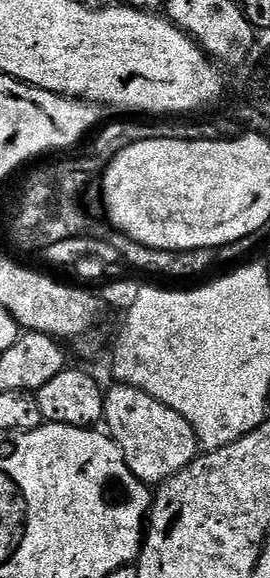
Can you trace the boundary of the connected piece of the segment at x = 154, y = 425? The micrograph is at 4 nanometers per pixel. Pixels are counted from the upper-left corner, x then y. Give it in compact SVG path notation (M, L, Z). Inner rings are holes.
M118 382L112 383L112 385L111 389L109 387L106 389L103 397L102 423L111 439L117 442L121 454L125 454L125 462L129 466L129 470L133 470L135 477L148 486L158 486L169 477L176 476L178 472L188 468L201 452L195 427L189 422L185 422L185 418L181 418L181 414L177 414L177 410L165 406L165 402L157 402L157 398L145 394L145 390L137 390L133 386Z

